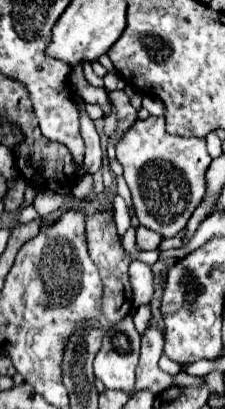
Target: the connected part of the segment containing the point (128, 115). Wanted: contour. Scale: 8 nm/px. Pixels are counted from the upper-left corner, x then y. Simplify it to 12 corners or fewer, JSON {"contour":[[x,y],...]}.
{"contour":[[112,91],[114,109],[118,117],[116,141],[138,119],[124,91]]}

